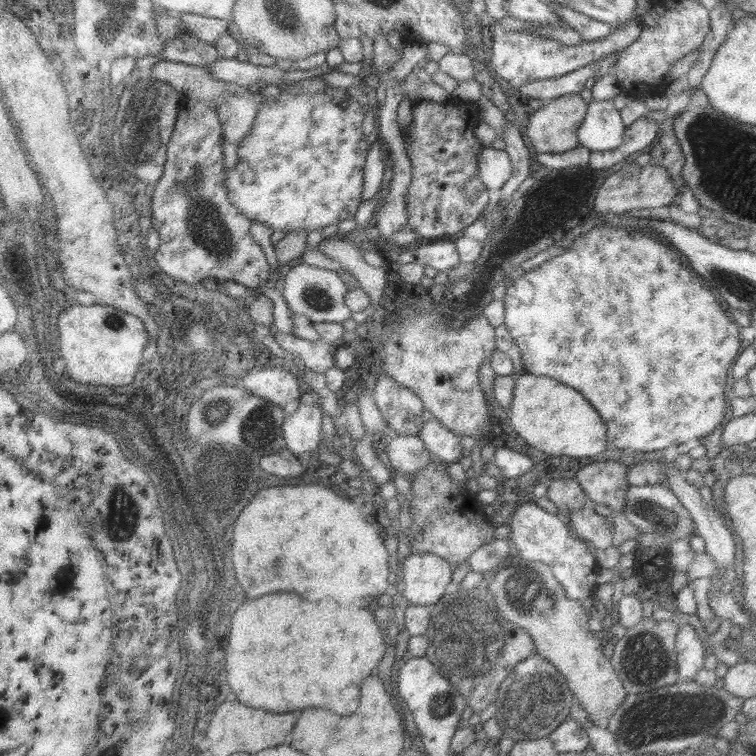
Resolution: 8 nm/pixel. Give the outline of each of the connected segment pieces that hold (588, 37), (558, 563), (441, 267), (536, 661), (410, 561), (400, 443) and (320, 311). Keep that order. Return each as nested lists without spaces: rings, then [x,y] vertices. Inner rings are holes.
[[[551,5],[552,9],[560,15],[562,22],[572,27],[578,34],[582,35],[584,41],[594,41],[606,38],[612,32],[613,29],[610,25],[594,20],[590,16],[580,14],[580,12],[574,12],[570,8],[562,8],[562,6]]]
[[[538,502],[522,504],[513,510],[507,520],[510,527],[510,542],[516,548],[521,562],[544,562],[552,568],[554,578],[564,588],[568,599],[576,600],[583,604],[585,598],[596,588],[596,577],[600,572],[593,553],[582,539],[572,536],[558,515],[546,512]]]
[[[452,241],[422,242],[409,251],[404,250],[398,256],[400,265],[418,263],[423,267],[430,266],[438,272],[447,272],[459,262],[459,254]]]
[[[533,653],[514,667],[513,673],[500,684],[494,702],[497,708],[494,717],[501,732],[516,742],[547,737],[570,717],[576,699],[556,668],[539,655]]]
[[[416,553],[406,557],[402,567],[404,577],[395,581],[396,590],[402,592],[402,600],[408,600],[408,604],[430,607],[439,602],[446,594],[446,586],[450,584],[453,575],[452,566],[443,558],[430,553]]]
[[[395,434],[385,448],[385,461],[393,472],[402,472],[411,477],[434,460],[426,450],[419,435],[402,436]]]
[[[304,262],[292,267],[284,278],[284,300],[294,314],[306,316],[314,323],[340,324],[352,316],[352,311],[345,303],[348,287],[337,272],[310,266]]]

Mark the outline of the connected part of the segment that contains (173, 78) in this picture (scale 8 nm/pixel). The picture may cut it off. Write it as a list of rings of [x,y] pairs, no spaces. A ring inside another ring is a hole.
[[[160,59],[152,66],[149,78],[164,81],[183,97],[189,98],[190,101],[214,102],[214,112],[220,120],[222,126],[222,137],[236,146],[240,146],[241,141],[248,135],[252,127],[254,117],[258,113],[261,94],[254,94],[248,88],[216,80],[207,66],[200,67],[197,65],[188,65]]]

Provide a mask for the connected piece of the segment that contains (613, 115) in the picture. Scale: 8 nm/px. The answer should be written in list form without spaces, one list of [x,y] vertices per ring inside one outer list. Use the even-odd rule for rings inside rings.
[[[613,99],[590,100],[577,140],[580,146],[590,152],[612,151],[622,143],[625,128]]]

